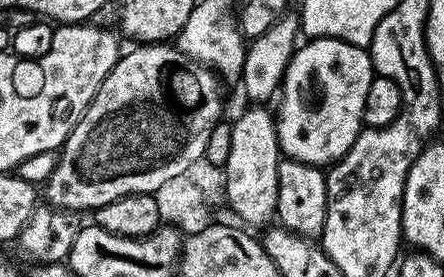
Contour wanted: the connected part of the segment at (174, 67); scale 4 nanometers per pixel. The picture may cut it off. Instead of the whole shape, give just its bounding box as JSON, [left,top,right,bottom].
[45,43,223,211]

